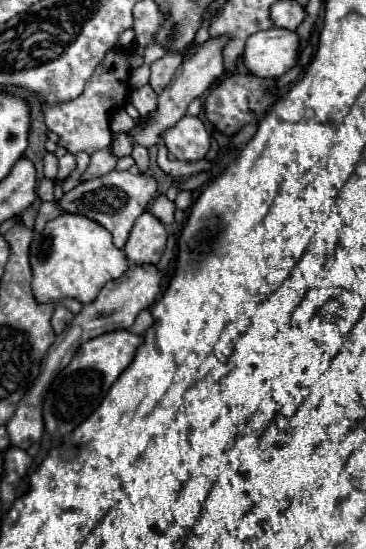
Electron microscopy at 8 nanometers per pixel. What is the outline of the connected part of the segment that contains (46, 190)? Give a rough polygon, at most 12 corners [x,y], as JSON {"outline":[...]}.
{"outline":[[44,178],[38,196],[46,202],[54,200],[54,180]]}

